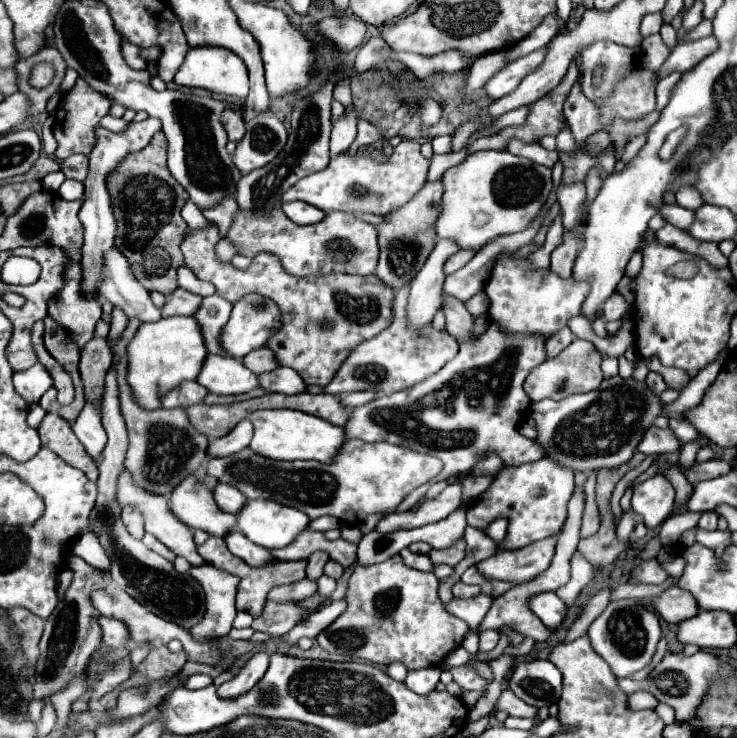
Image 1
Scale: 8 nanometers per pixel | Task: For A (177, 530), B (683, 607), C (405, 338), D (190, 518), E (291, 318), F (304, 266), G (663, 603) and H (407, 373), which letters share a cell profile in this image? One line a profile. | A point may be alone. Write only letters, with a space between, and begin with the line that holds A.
A
B G
C H
D
E
F

